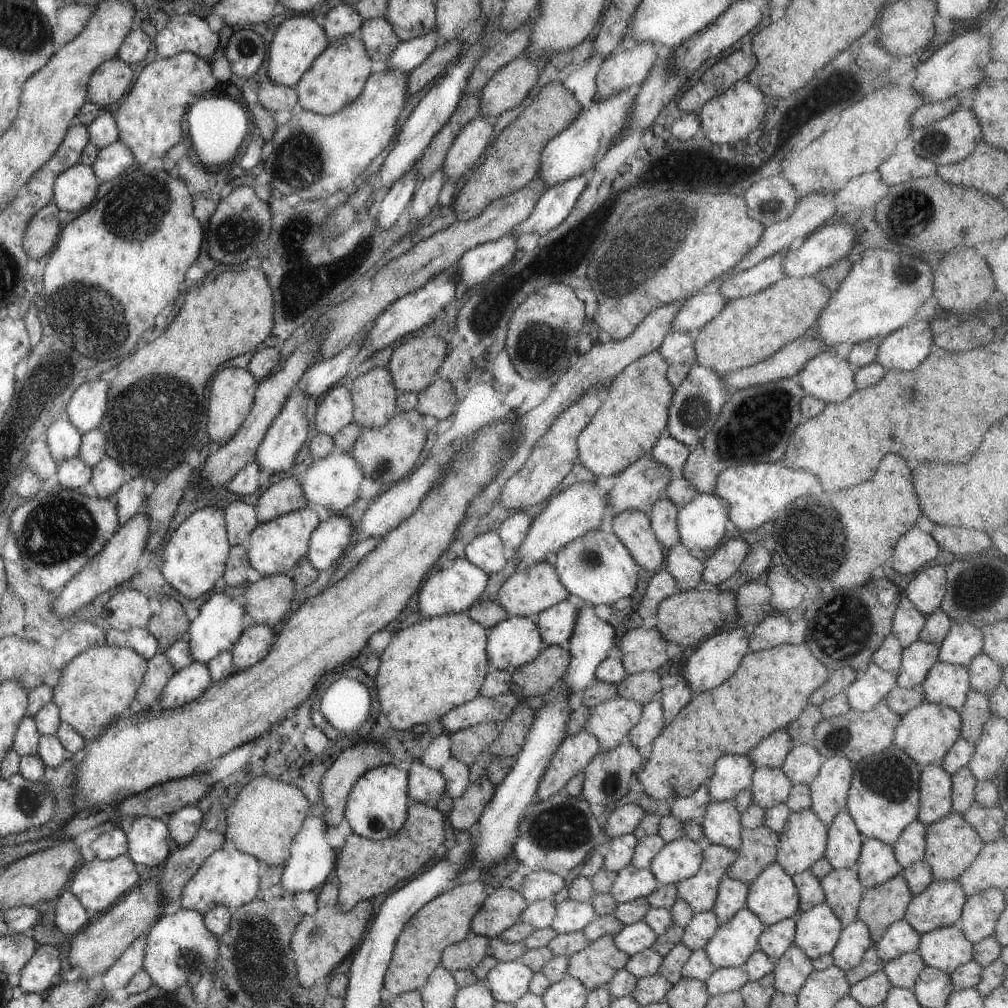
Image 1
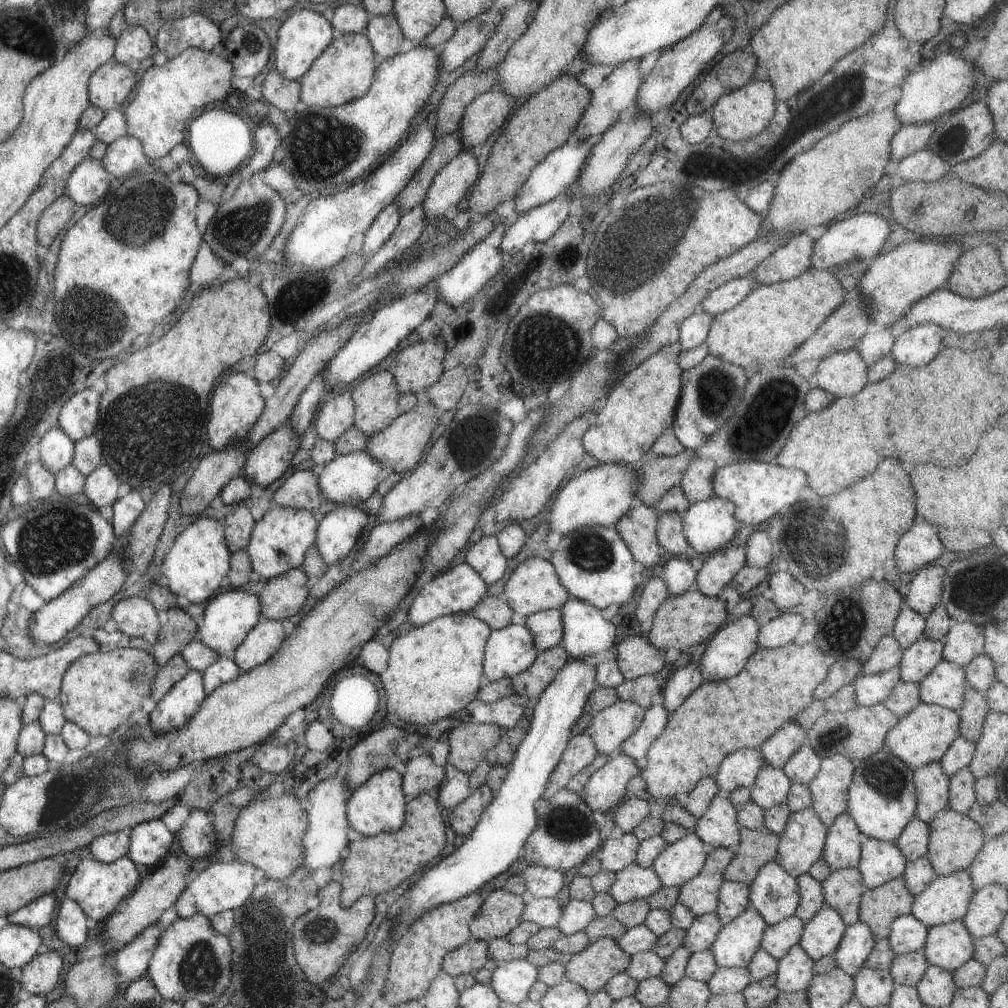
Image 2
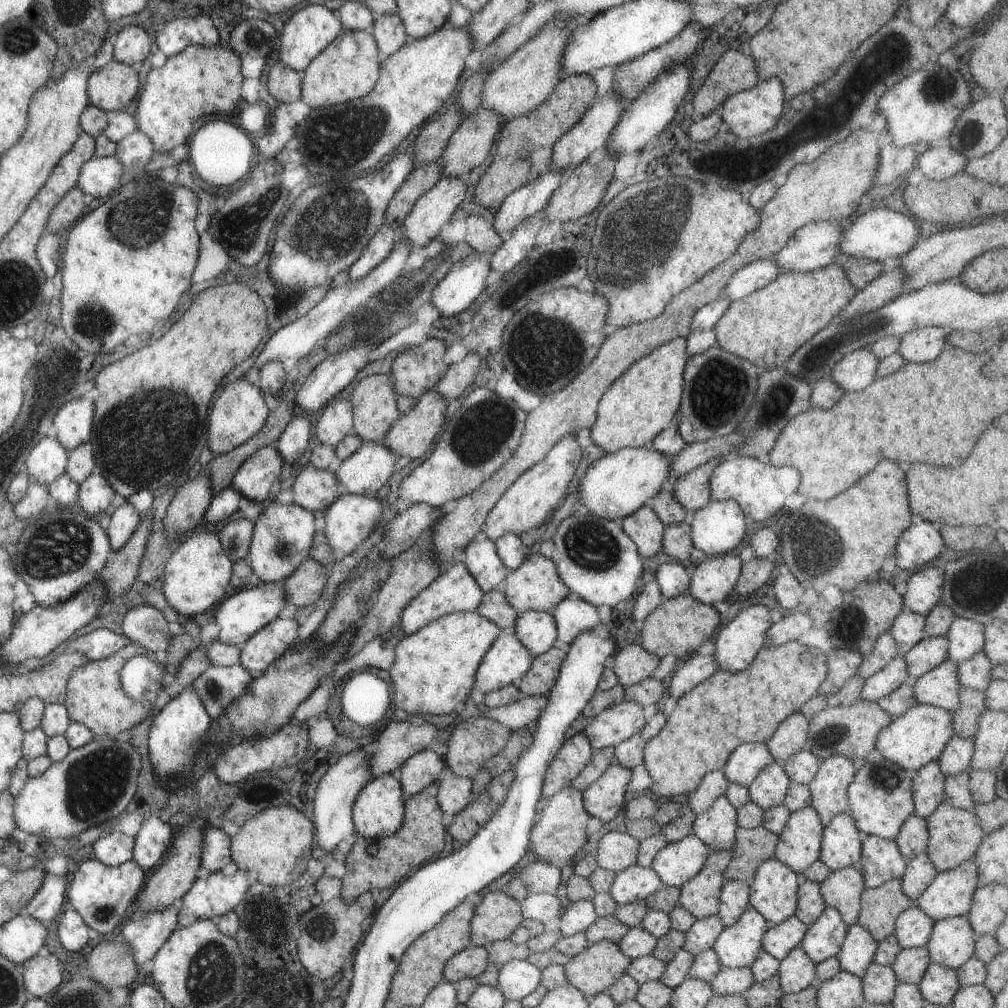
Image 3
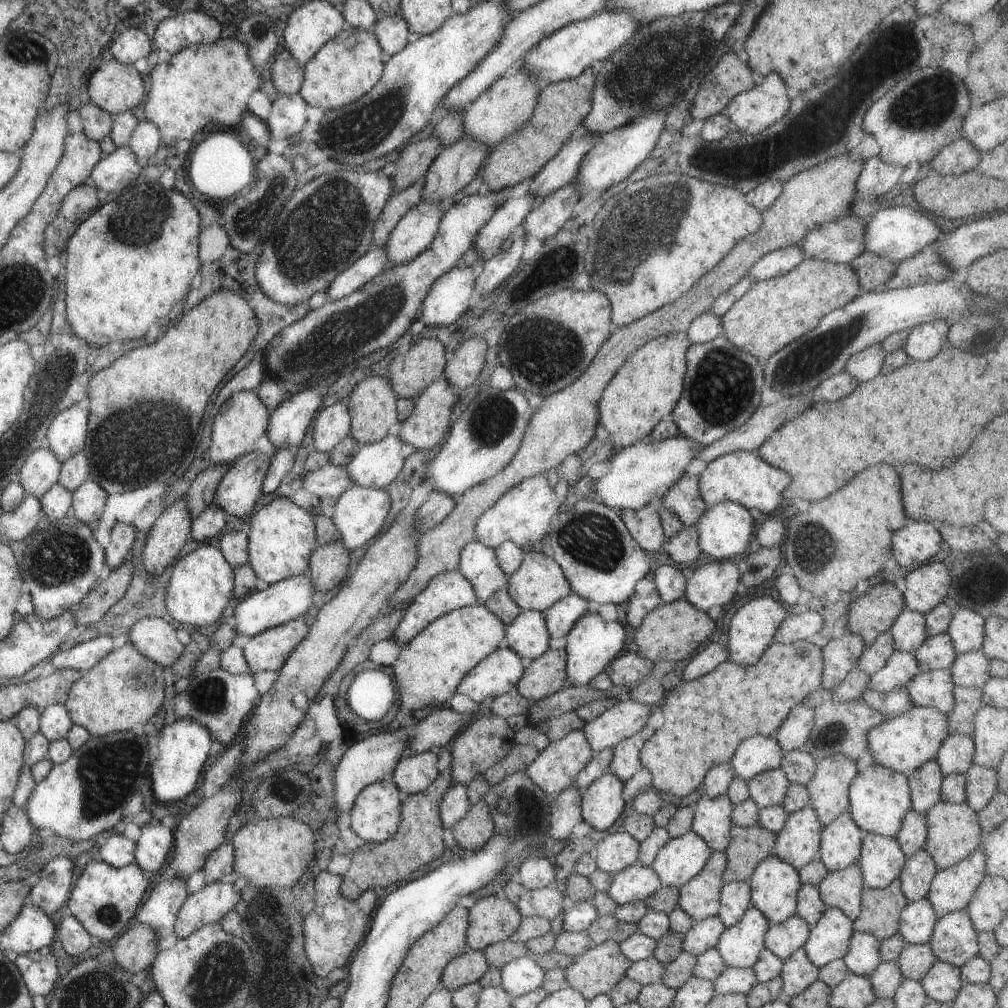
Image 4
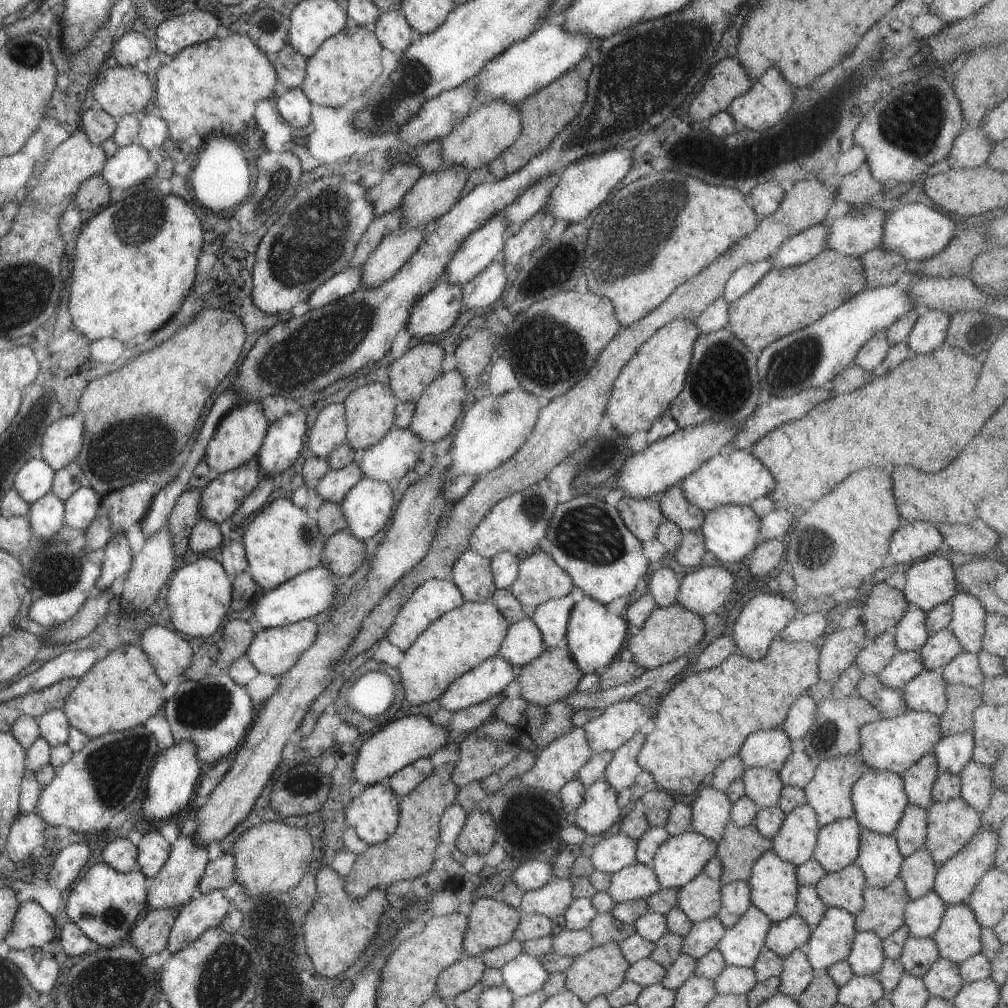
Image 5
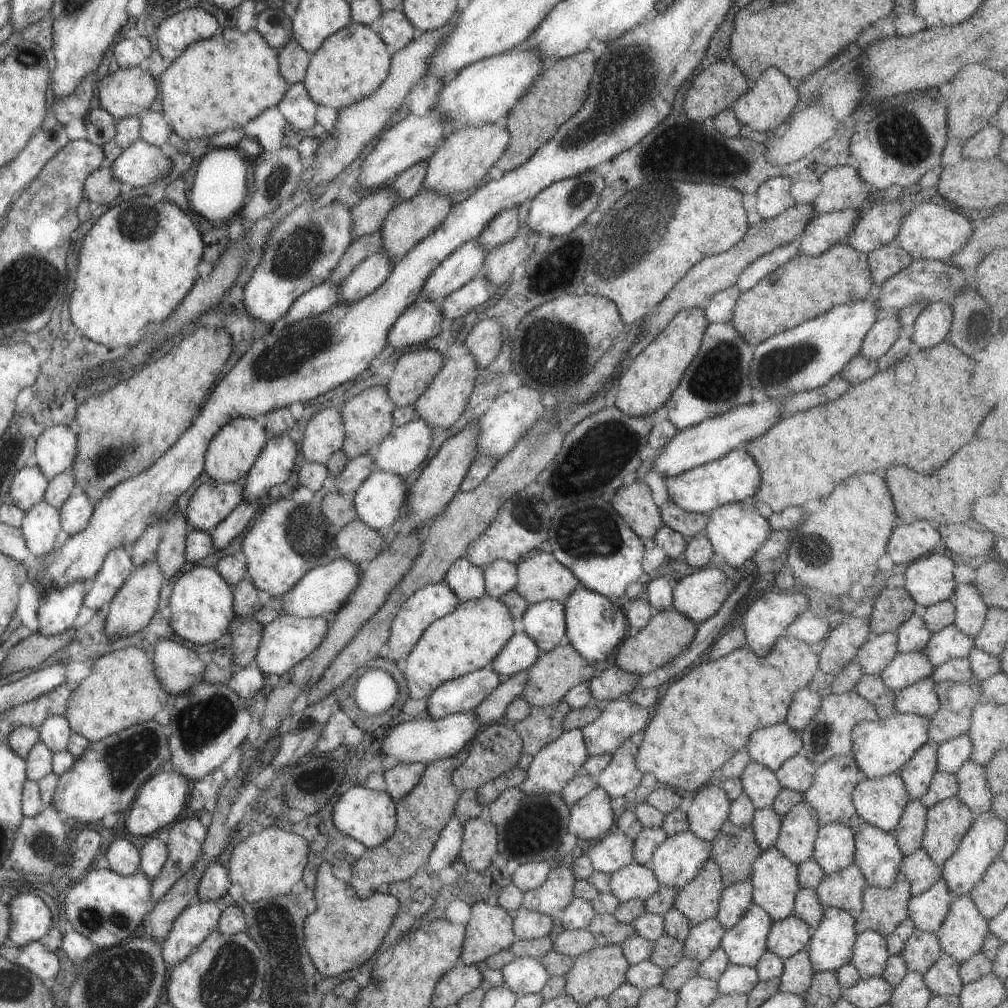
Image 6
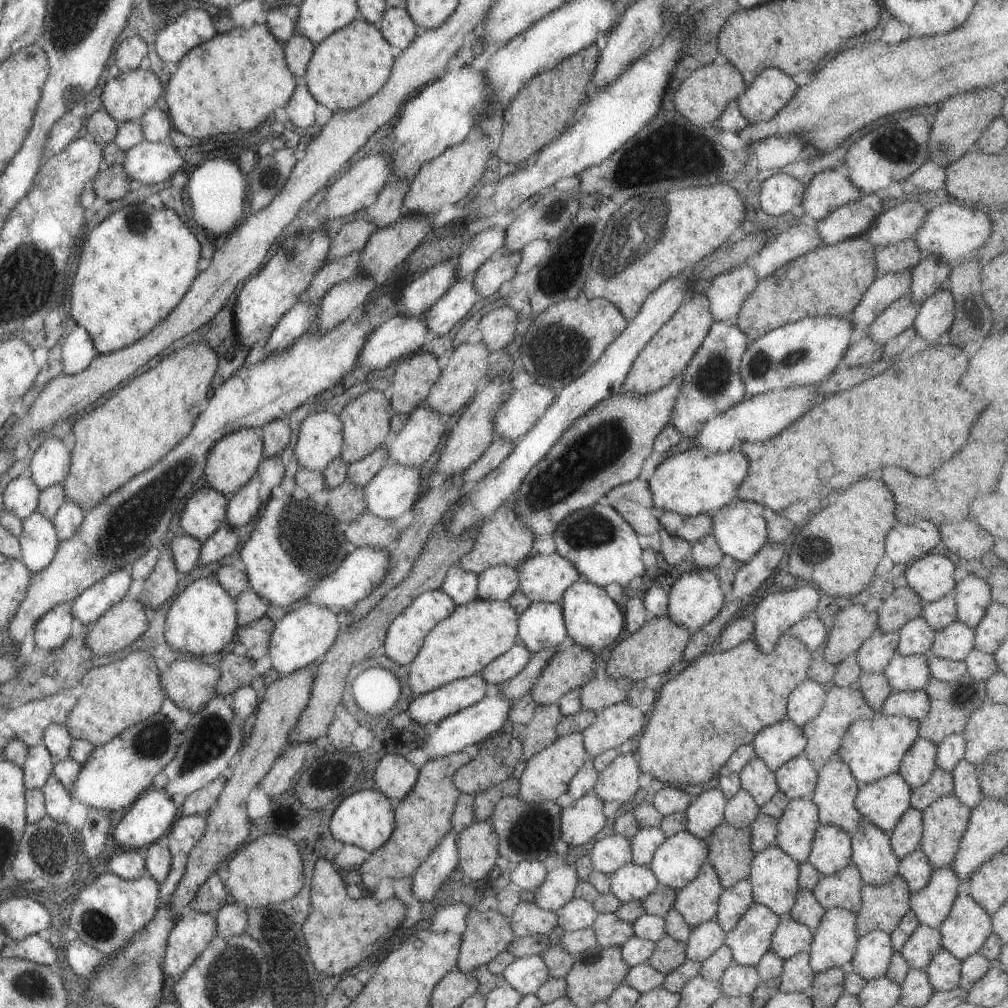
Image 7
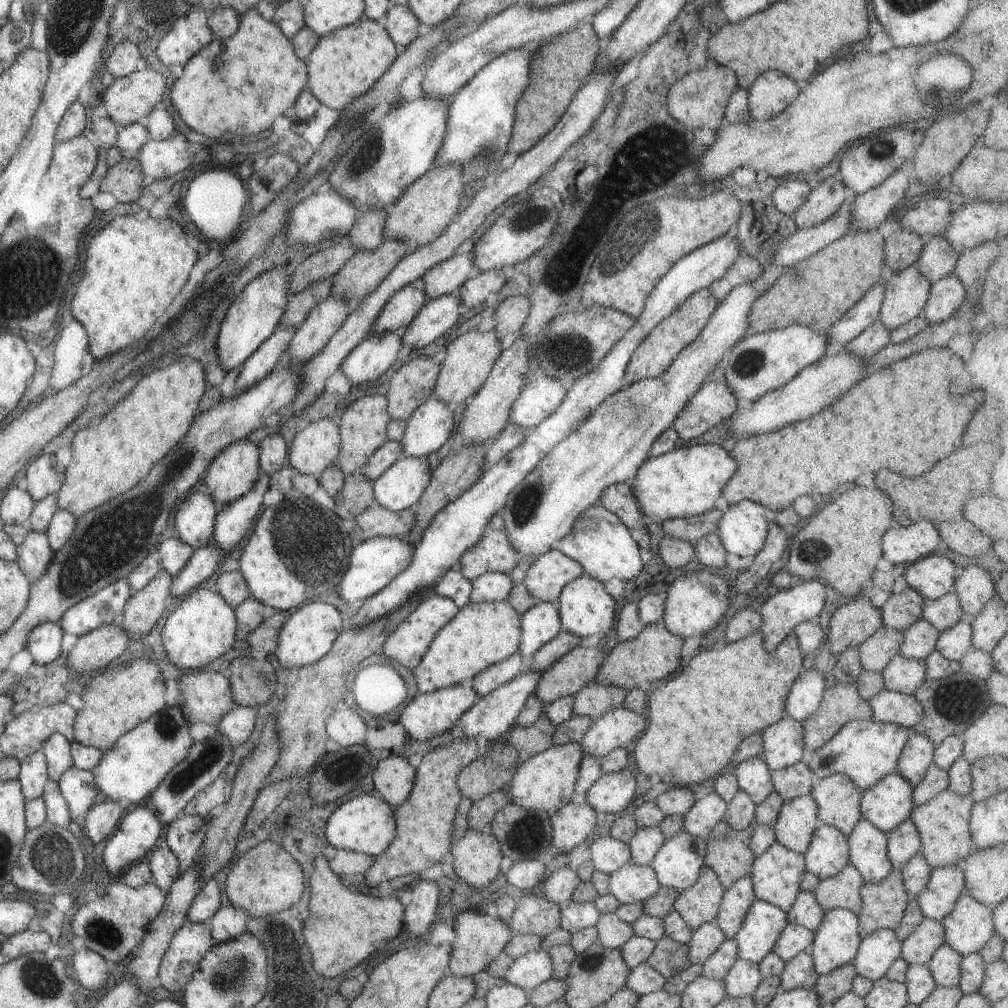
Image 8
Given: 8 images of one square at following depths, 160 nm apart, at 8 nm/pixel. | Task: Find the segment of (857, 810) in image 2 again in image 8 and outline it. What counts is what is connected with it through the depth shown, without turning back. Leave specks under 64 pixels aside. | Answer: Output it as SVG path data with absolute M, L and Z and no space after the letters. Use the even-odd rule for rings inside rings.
M897 772L887 773L873 786L862 790L860 815L877 830L888 834L910 815L914 807L912 786Z

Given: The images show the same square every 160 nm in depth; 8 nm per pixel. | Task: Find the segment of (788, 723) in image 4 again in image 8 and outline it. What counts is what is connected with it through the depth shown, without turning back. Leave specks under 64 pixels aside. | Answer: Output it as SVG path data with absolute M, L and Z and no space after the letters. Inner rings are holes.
M802 669L787 693L784 710L788 717L797 722L805 720L819 706L825 690L823 675L815 669Z

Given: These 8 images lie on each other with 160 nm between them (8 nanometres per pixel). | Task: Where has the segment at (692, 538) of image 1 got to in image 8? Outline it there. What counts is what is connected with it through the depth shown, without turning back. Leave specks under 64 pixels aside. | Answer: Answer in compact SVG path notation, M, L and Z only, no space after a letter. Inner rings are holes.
M746 500L729 505L722 512L714 533L728 555L755 556L763 544L768 527L763 512L763 505Z

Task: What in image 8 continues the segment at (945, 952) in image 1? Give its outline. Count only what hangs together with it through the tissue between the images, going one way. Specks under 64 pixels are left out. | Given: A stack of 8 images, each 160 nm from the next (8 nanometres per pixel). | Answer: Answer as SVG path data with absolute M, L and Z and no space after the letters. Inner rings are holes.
M963 893L941 920L944 943L962 957L977 953L994 933L992 909Z

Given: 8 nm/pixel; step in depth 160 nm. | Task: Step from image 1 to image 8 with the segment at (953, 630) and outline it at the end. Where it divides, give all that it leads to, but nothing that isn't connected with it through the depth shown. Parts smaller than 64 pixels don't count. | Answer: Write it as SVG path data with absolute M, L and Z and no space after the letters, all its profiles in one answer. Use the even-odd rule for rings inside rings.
M967 566L954 580L953 592L966 619L974 617L994 595L994 582L980 566Z

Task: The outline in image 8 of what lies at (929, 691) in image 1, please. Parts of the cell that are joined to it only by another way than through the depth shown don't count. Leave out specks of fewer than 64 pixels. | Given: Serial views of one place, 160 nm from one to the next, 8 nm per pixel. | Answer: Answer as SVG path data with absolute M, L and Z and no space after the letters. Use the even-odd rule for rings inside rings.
M880 690L868 700L870 719L878 723L891 723L911 730L923 716L923 707L913 695L897 691Z

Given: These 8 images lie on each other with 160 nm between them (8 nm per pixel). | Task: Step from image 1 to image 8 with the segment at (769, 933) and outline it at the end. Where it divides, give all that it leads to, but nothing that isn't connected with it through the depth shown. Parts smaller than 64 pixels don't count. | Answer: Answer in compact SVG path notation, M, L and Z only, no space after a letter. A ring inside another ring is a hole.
M787 923L775 940L773 951L783 962L793 958L798 952L807 950L814 933L801 925Z

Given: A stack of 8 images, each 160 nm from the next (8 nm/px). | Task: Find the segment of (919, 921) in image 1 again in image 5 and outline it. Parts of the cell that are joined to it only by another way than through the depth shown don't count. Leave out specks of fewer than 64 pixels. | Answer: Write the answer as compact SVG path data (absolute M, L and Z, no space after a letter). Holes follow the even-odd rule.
M980 829L979 832L963 846L962 850L959 850L959 853L936 868L932 890L937 894L937 898L939 898L945 906L965 904L971 892L974 890L975 884L979 882L979 878L982 878L983 874L986 874L986 871L992 867L995 850L997 850L995 833Z

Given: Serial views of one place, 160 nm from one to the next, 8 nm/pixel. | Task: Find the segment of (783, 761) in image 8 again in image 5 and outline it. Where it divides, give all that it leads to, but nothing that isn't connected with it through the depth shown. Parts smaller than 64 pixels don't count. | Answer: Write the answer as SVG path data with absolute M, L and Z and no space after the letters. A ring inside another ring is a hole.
M779 727L753 732L739 748L737 758L743 767L765 768L778 773L791 753L791 740Z

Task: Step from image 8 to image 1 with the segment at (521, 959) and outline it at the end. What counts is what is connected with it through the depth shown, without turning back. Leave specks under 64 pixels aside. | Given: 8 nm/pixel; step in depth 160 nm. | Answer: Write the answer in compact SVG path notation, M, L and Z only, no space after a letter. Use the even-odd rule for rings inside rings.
M516 960L505 961L495 963L495 966L487 971L483 981L495 1001L513 1005L528 992L532 974L529 968Z

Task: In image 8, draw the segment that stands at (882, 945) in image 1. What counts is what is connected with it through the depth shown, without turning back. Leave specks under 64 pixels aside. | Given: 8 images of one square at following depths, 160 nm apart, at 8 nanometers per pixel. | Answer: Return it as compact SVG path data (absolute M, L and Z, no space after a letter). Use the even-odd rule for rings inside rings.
M957 865L934 868L925 888L914 897L924 918L940 921L951 912L959 895L964 893L963 873Z

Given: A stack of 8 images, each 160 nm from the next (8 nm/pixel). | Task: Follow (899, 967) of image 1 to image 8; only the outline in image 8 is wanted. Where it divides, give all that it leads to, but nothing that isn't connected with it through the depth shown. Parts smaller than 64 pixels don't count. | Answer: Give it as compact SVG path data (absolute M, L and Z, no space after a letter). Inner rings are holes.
M924 918L901 941L900 956L907 964L924 965L931 955L944 943L941 921Z

